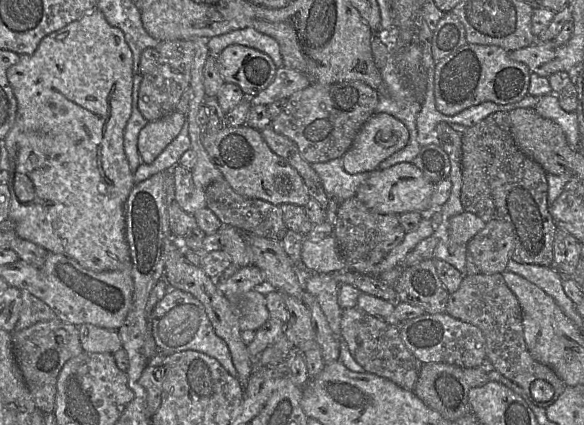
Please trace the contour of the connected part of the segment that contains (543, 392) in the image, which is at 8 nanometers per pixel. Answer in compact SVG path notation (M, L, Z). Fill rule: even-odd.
M478 273L464 275L459 288L449 294L445 313L455 319L470 323L482 331L486 342L486 357L494 366L494 370L520 386L534 405L544 409L547 408L557 400L566 388L567 385L551 368L536 361L529 353L524 339L522 312L519 301L506 285L502 274Z

